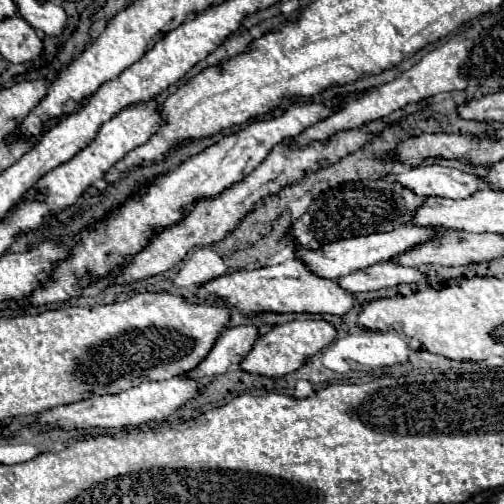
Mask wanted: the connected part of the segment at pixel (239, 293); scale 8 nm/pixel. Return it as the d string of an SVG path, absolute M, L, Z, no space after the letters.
M289 258L275 266L265 266L257 270L243 270L233 274L223 274L197 290L199 298L223 298L227 304L237 306L243 314L255 312L309 312L309 314L347 314L355 296L339 286L337 280L327 280L317 276L303 260Z

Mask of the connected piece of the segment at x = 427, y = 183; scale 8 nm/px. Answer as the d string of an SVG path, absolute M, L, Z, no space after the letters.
M439 164L417 166L397 176L387 176L389 182L399 182L419 196L445 196L445 198L469 198L471 194L485 190L489 184L483 176L469 174L457 168L445 168Z

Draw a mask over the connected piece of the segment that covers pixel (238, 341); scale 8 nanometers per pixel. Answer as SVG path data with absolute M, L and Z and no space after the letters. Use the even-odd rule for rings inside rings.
M251 324L227 328L215 342L209 356L193 372L189 372L189 378L203 380L203 378L213 378L217 374L225 374L231 364L239 364L241 362L239 358L241 356L245 358L251 352L255 340L259 338L259 332L261 330ZM233 354L237 356L233 358Z

